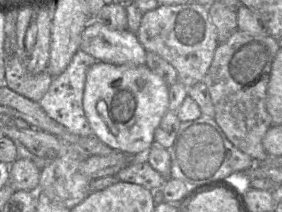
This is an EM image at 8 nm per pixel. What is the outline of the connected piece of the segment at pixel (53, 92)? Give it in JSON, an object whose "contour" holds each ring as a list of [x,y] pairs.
{"contour":[[[80,49],[65,71],[54,77],[39,101],[46,114],[73,134],[92,136],[93,131],[83,109],[86,73],[97,60]]]}

